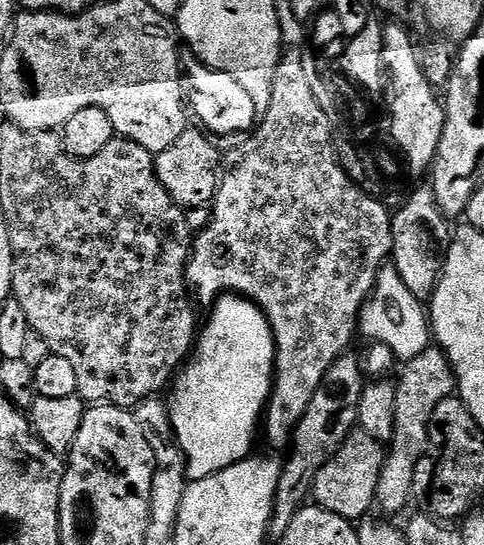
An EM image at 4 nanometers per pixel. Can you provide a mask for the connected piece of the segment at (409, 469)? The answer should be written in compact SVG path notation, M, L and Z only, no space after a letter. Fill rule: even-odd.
M430 348L423 351L419 356L415 356L410 362L404 363L405 371L401 374L401 379L396 379L395 394L395 426L394 438L388 447L385 455L385 466L379 476L379 484L376 490L376 505L387 514L397 514L403 511L413 492L413 481L417 478L417 465L421 462L421 457L425 454L425 449L431 446L431 431L433 428L433 417L435 408L443 404L443 400L454 397L457 389L457 378L453 374L453 366L449 363L449 357L439 348Z

